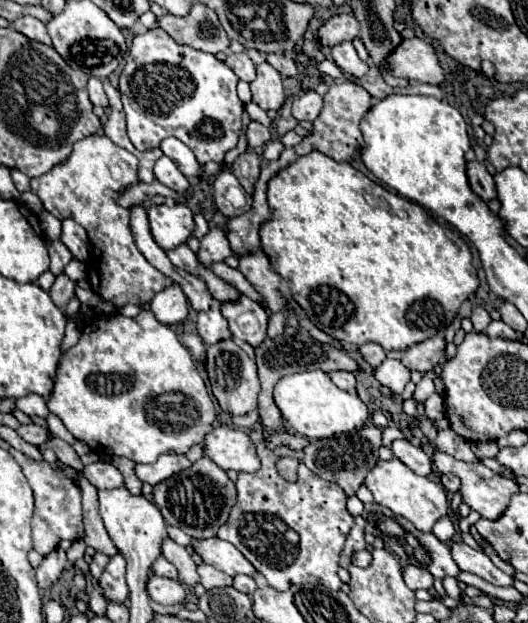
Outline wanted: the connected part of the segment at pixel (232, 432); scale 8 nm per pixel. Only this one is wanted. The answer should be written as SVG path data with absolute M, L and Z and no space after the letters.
M216 427L212 433L206 435L204 451L224 471L234 469L254 473L260 469L256 445L252 443L248 431L240 427Z

